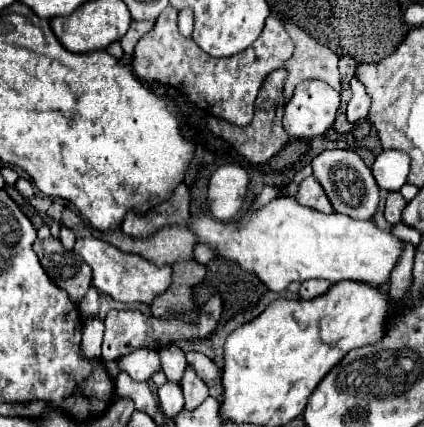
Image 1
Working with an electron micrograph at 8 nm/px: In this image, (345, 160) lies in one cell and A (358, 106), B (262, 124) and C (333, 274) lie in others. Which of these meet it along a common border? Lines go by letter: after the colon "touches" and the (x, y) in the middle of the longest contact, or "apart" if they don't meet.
A: apart
B: apart
C: touches (351, 217)

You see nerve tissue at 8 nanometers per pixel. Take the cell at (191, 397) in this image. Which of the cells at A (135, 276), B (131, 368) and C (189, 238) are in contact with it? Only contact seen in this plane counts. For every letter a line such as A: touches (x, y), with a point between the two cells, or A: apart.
A: apart
B: apart
C: apart

